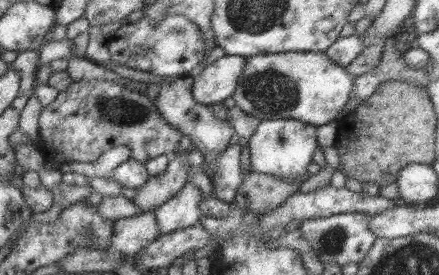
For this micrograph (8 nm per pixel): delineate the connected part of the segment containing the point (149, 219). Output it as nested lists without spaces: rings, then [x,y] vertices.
[[[153,211],[141,212],[113,222],[109,248],[132,256],[146,248],[158,235],[158,225]]]

